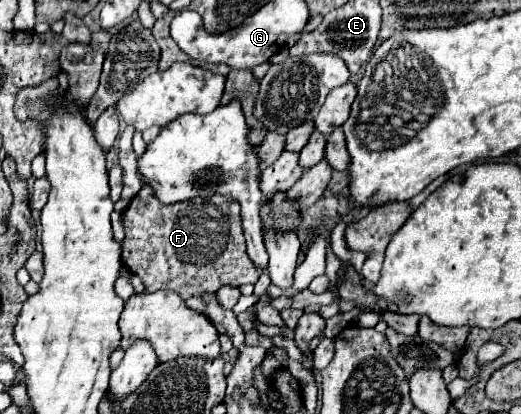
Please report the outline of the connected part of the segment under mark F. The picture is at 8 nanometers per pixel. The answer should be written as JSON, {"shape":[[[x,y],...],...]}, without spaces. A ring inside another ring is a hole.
{"shape":[[[142,185],[138,195],[122,211],[126,229],[122,263],[142,279],[146,291],[170,289],[182,299],[188,299],[190,295],[200,297],[206,291],[216,293],[222,285],[254,285],[264,269],[254,269],[246,257],[240,211],[220,211],[230,209],[230,203],[236,207],[236,201],[226,201],[222,207],[222,201],[218,199],[216,205],[212,205],[216,211],[190,211],[190,201],[162,205],[154,197],[154,189]]]}

